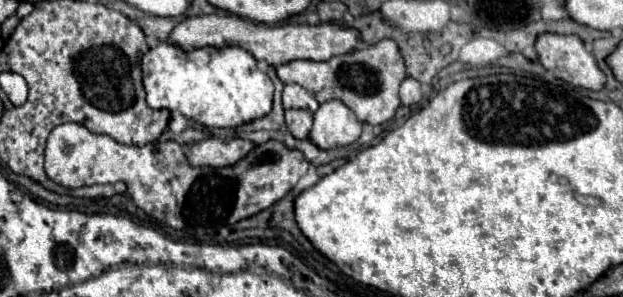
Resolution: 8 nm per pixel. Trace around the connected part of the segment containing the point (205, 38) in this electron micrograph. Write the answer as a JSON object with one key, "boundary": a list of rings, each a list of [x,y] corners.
{"boundary":[[[190,16],[182,20],[168,36],[168,42],[180,46],[182,50],[196,50],[196,48],[222,48],[222,46],[240,46],[248,50],[256,60],[266,60],[272,66],[282,66],[292,60],[314,60],[322,62],[338,54],[352,52],[360,42],[360,34],[354,28],[340,28],[336,24],[282,24],[282,26],[266,26],[254,24],[250,20],[238,16]]]}

